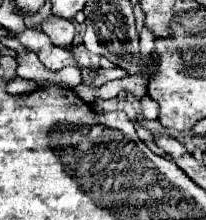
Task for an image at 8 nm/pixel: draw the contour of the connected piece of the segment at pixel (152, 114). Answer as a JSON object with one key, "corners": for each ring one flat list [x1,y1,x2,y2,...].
{"corners":[[144,96,140,100,140,112,146,120,156,120,158,118,158,104,150,96]]}

